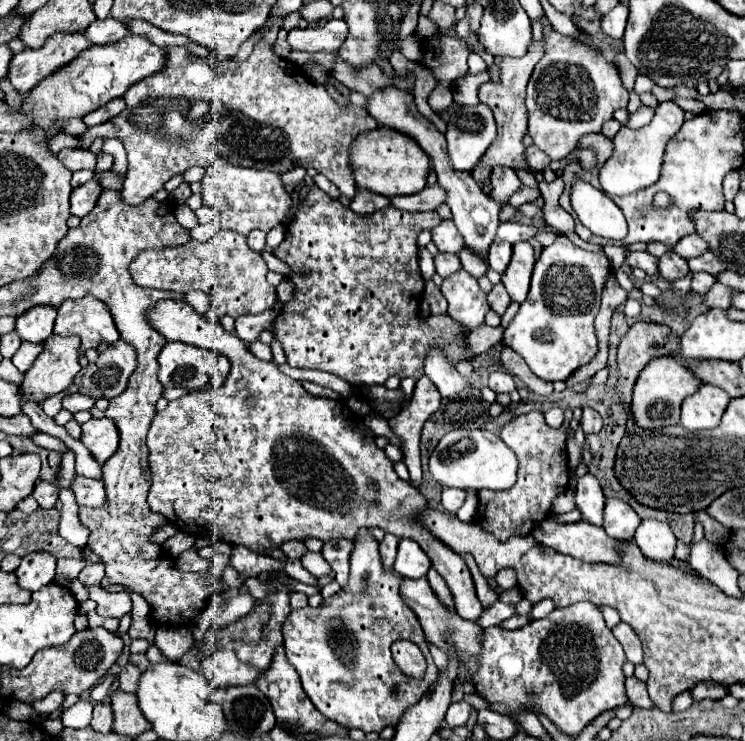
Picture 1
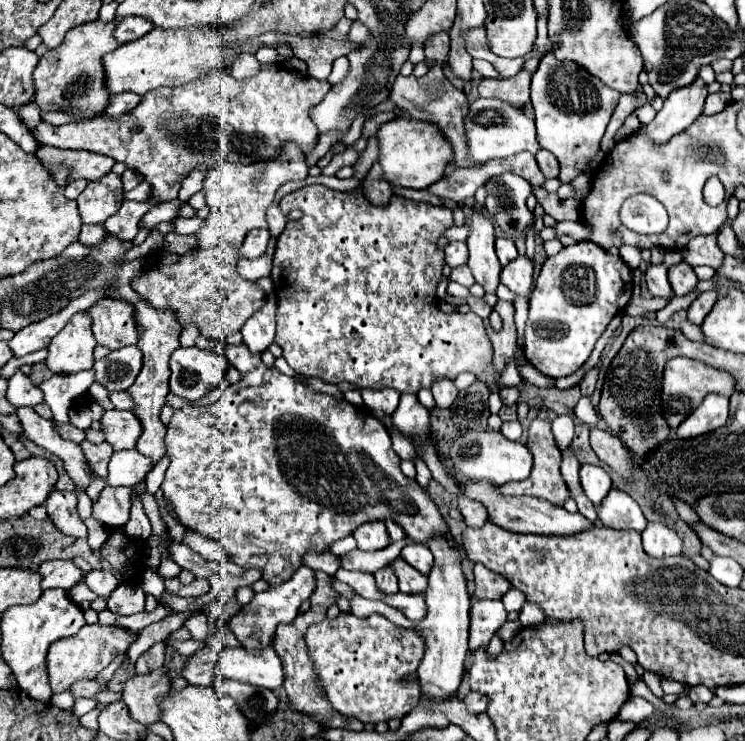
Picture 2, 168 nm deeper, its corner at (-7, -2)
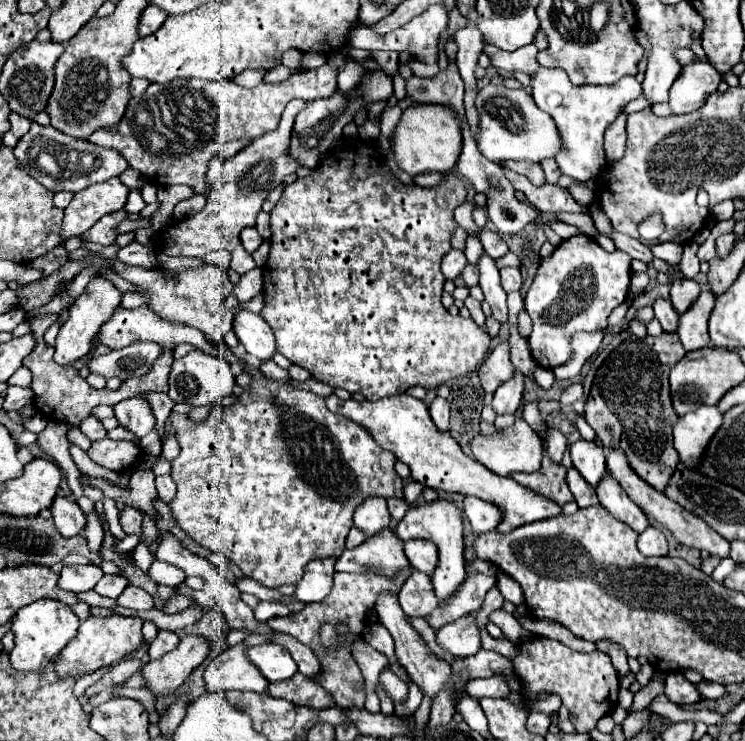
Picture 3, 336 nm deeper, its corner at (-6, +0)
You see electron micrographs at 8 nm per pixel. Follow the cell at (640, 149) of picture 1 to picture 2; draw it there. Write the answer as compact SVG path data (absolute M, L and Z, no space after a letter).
M695 78L689 86L671 90L665 98L663 108L657 112L651 124L647 124L647 134L657 144L667 142L673 134L683 132L697 116L703 112L703 104L707 98L707 84L701 78Z

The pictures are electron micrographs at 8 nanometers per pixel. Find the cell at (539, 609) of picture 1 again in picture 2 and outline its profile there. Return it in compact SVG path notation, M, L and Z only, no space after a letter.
M525 602L523 608L519 610L519 622L523 626L537 626L537 624L545 622L545 614L539 610L539 606L535 606L531 602Z

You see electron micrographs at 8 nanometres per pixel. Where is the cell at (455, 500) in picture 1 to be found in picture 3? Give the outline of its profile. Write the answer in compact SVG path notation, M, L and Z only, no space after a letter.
M476 496L464 498L464 514L470 520L472 530L476 534L484 534L488 530L494 530L498 526L498 522L502 520L502 514L494 504L484 502Z

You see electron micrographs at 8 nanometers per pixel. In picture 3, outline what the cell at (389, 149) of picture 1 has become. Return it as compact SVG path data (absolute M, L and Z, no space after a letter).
M410 106L402 112L400 122L392 134L392 152L398 168L408 172L412 178L424 172L450 172L462 150L460 124L454 112L442 106Z

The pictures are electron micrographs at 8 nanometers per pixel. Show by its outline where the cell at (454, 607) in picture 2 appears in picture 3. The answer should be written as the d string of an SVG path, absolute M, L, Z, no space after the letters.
M436 500L432 504L418 504L408 510L408 514L398 522L396 536L400 540L408 538L422 538L430 540L438 548L438 564L432 572L432 586L434 594L438 598L438 604L444 604L450 596L454 596L454 590L458 590L466 580L466 560L464 560L464 538L462 538L462 514L460 510L448 502L448 500Z

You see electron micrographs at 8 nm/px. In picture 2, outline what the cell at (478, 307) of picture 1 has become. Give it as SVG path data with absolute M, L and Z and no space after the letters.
M469 296L467 304L469 304L469 306L471 306L471 310L473 310L479 318L483 318L483 320L485 320L485 318L489 318L489 314L491 314L491 310L493 310L491 306L487 306L487 304L485 304L485 300L483 300L483 298L475 298L475 296Z

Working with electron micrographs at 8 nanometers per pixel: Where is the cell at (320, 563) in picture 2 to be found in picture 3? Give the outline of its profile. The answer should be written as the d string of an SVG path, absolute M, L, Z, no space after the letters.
M382 530L376 536L364 540L352 550L344 550L336 558L336 572L376 572L386 578L394 578L398 572L408 570L410 562L402 550L404 542L394 536L392 530Z

